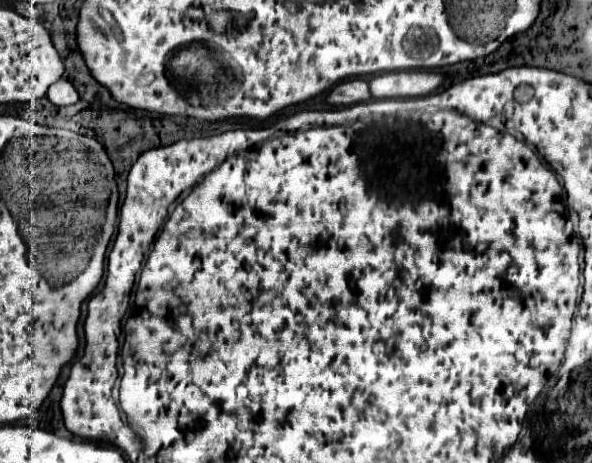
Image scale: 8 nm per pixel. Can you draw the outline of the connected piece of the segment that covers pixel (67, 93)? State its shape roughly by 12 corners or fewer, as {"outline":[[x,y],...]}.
{"outline":[[62,78],[48,88],[54,106],[76,104],[78,92]]}

